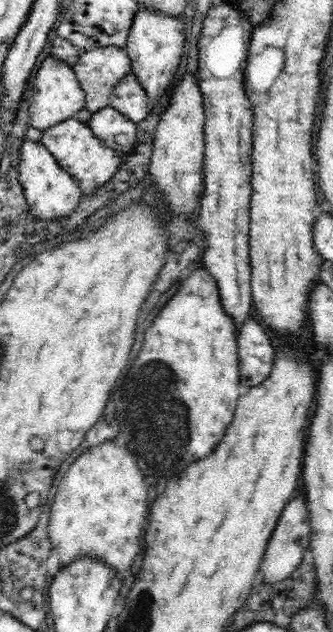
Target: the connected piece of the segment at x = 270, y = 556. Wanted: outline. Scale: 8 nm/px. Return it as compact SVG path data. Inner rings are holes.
M301 485L292 500L283 508L279 525L275 527L269 547L265 551L265 557L261 561L261 571L263 571L267 584L287 579L298 568L297 565L301 565L303 553L310 547L310 520L305 499L306 496Z

